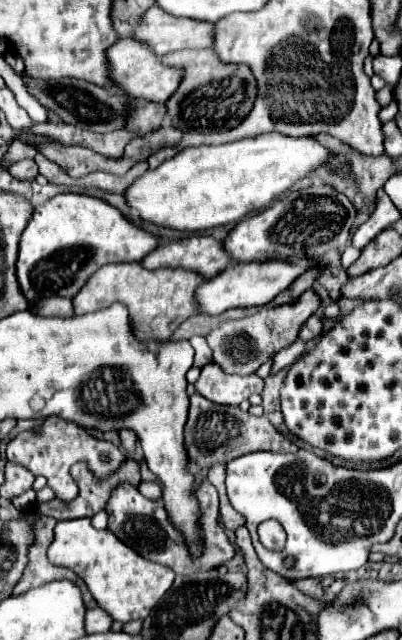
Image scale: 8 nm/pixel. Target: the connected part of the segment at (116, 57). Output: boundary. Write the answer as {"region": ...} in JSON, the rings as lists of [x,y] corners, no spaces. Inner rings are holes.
{"region":[[[122,38],[108,48],[108,78],[116,88],[130,94],[132,98],[158,104],[158,102],[166,102],[166,98],[170,98],[170,94],[178,88],[182,72],[162,66],[158,58],[142,42]]]}

